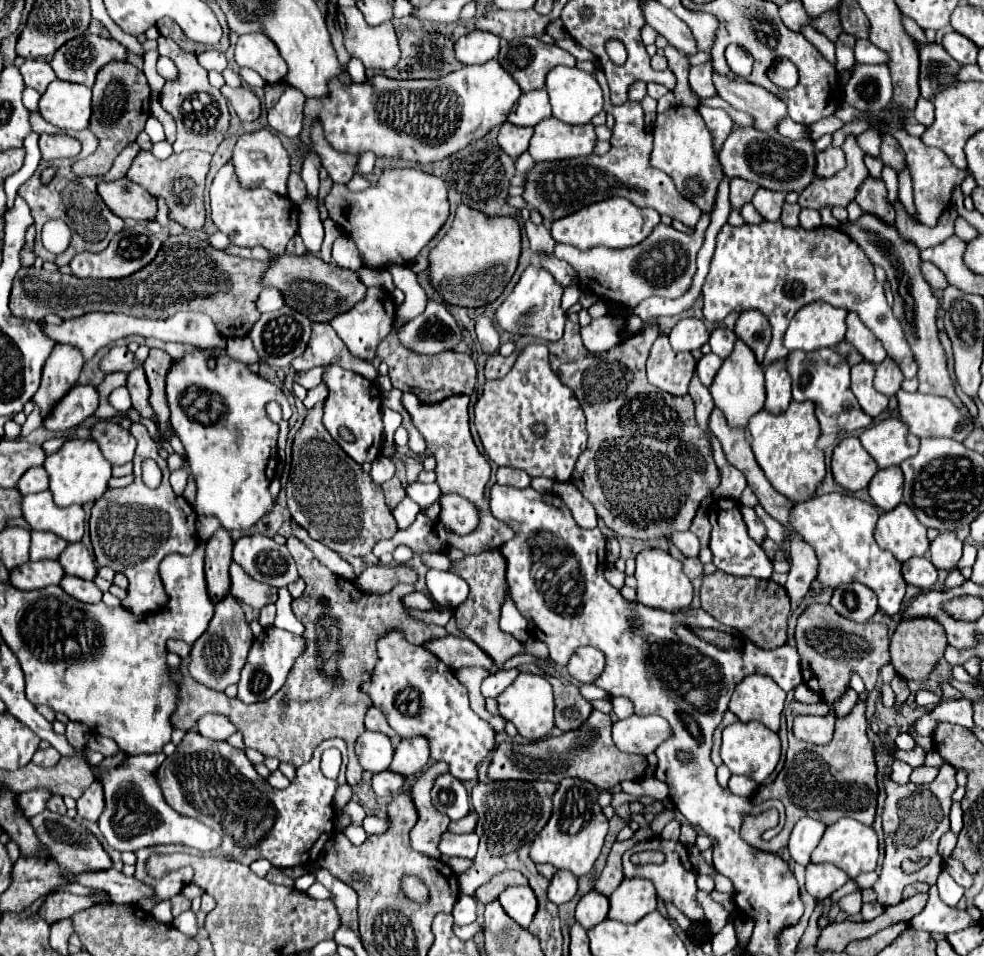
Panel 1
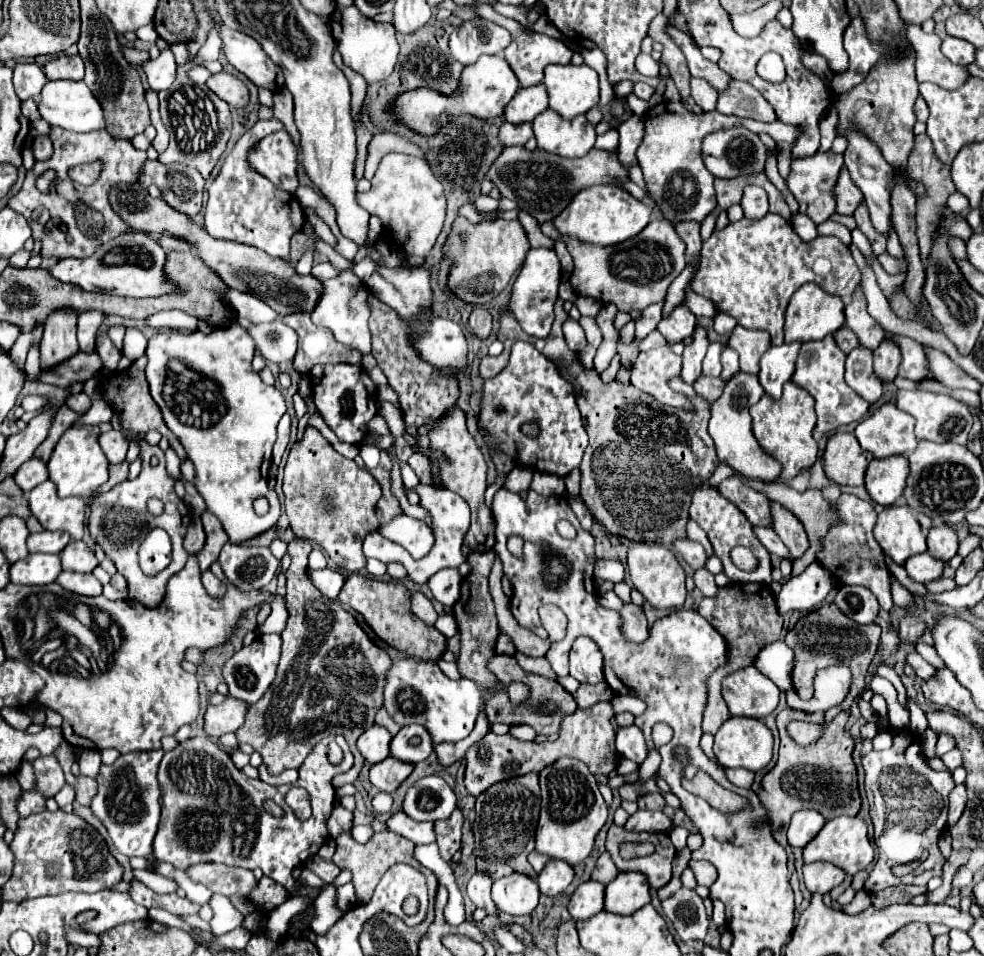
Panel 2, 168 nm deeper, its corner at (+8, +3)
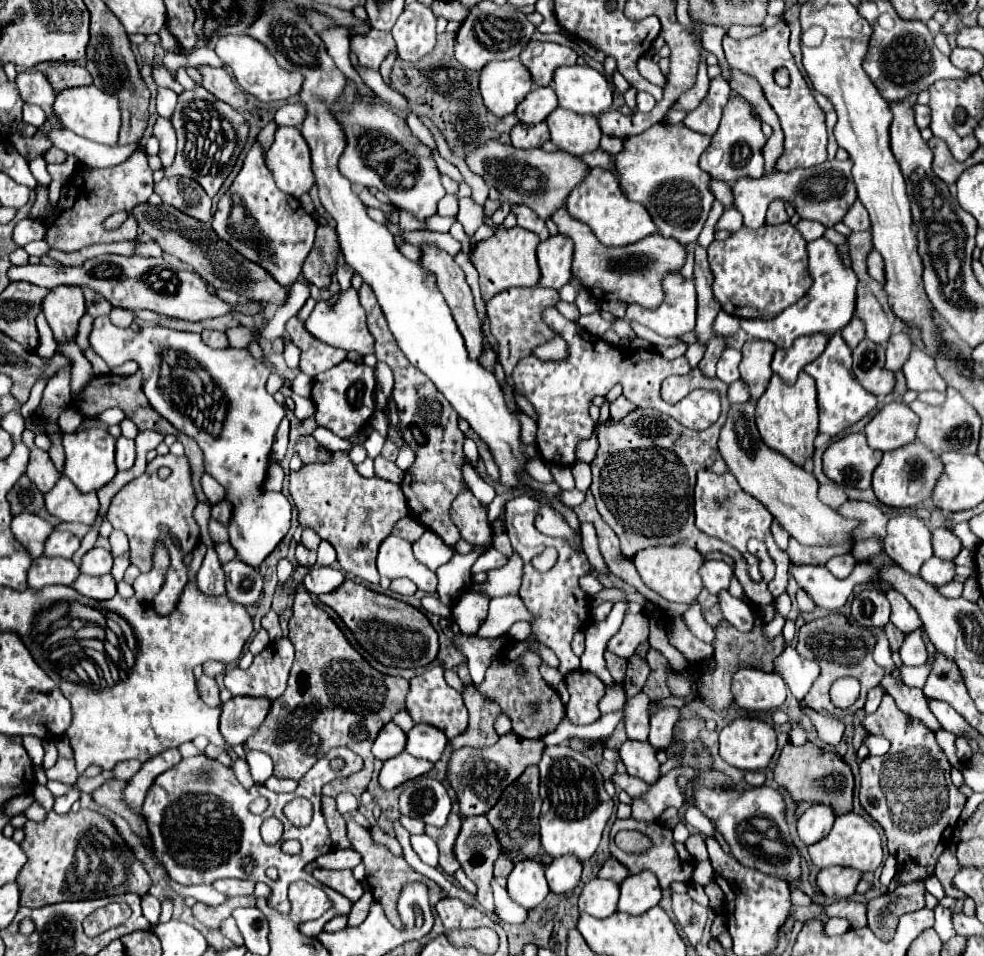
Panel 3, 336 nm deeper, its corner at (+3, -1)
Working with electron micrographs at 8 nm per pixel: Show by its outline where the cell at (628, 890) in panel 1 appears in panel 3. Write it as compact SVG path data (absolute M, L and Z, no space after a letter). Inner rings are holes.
M641 871L629 875L621 883L619 911L629 915L643 915L651 907L655 907L661 899L661 887L657 877L651 871Z

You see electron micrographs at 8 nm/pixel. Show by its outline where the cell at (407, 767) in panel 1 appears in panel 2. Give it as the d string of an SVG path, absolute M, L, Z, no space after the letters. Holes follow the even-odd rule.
M408 725L390 743L390 757L404 763L420 763L432 753L430 735L422 725Z

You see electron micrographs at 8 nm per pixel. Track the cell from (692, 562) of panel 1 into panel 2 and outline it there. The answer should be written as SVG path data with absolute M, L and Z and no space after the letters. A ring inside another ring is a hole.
M700 567L700 569L694 571L694 583L696 583L696 587L698 587L706 597L710 597L710 595L714 595L714 593L718 591L718 587L716 587L716 583L714 583L714 575L708 573L704 567Z

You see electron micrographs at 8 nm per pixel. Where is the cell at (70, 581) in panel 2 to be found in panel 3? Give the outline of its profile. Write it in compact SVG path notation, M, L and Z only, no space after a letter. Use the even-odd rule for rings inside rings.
M79 575L73 589L77 589L81 595L91 599L111 599L117 593L117 583L111 575L91 577L91 575Z

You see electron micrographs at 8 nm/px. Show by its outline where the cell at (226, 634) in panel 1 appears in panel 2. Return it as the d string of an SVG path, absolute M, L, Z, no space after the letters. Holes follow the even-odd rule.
M204 571L204 573L202 573L202 583L204 583L208 595L214 597L214 599L220 599L220 597L226 593L226 587L224 587L210 571Z

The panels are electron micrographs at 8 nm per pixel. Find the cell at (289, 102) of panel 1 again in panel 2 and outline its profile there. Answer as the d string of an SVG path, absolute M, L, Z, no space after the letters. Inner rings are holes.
M276 117L258 121L250 131L246 131L234 149L224 159L224 165L212 185L208 187L208 203L206 203L206 231L214 239L226 239L236 243L254 245L262 251L266 251L272 257L282 257L290 261L290 237L296 231L302 231L304 225L304 211L298 203L298 199L290 193L284 193L280 189L274 189L274 185L262 177L260 173L252 171L246 161L248 149L258 143L262 137L282 131L284 123Z

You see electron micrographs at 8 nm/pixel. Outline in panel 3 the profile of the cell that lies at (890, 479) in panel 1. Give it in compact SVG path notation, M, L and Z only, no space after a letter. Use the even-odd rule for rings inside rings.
M917 439L909 445L903 445L903 449L893 449L883 455L881 463L873 471L873 491L877 499L889 507L917 507L931 497L941 473L943 463L939 459L939 453Z

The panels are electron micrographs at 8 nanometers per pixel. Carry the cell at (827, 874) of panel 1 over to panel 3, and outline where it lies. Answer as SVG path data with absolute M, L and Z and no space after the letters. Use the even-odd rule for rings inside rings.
M827 867L821 869L817 875L817 885L819 891L827 897L835 899L847 899L855 893L857 883L861 881L861 871L851 869L851 867Z

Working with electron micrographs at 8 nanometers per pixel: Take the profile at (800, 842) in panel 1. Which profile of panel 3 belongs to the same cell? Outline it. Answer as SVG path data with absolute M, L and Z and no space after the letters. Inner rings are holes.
M811 805L797 823L799 837L805 845L813 845L829 835L835 821L835 813L827 805Z

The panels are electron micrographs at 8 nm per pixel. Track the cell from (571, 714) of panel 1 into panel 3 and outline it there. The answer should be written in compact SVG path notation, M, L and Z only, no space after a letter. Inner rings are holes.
M525 651L519 657L519 665L523 665L527 669L527 675L517 677L515 675L515 667L517 667L515 661L507 663L505 659L497 659L487 669L485 681L481 685L477 685L481 695L485 695L489 701L495 701L511 717L513 733L517 733L519 737L525 737L525 739L539 739L539 737L555 731L559 721L565 717L565 707L563 707L557 691L551 689L543 681L541 673L535 669L535 661L539 661L539 665L543 663L535 651Z

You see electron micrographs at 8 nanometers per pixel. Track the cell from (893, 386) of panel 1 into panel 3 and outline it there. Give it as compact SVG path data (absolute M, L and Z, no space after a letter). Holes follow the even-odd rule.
M897 331L889 337L889 345L887 345L887 369L889 371L899 371L905 361L909 359L909 353L913 349L913 341L909 339L907 333Z

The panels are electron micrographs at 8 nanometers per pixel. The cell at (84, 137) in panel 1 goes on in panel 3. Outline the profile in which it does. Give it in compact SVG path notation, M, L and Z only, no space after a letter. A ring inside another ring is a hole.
M135 151L125 163L107 169L87 169L79 165L79 171L71 179L71 187L61 195L57 207L47 213L47 187L37 187L37 201L31 209L31 219L47 225L45 241L57 251L79 251L93 243L135 241L137 221L131 215L133 207L145 203L153 195L153 171L143 151ZM115 211L127 211L129 217L117 231L105 231L103 221Z

